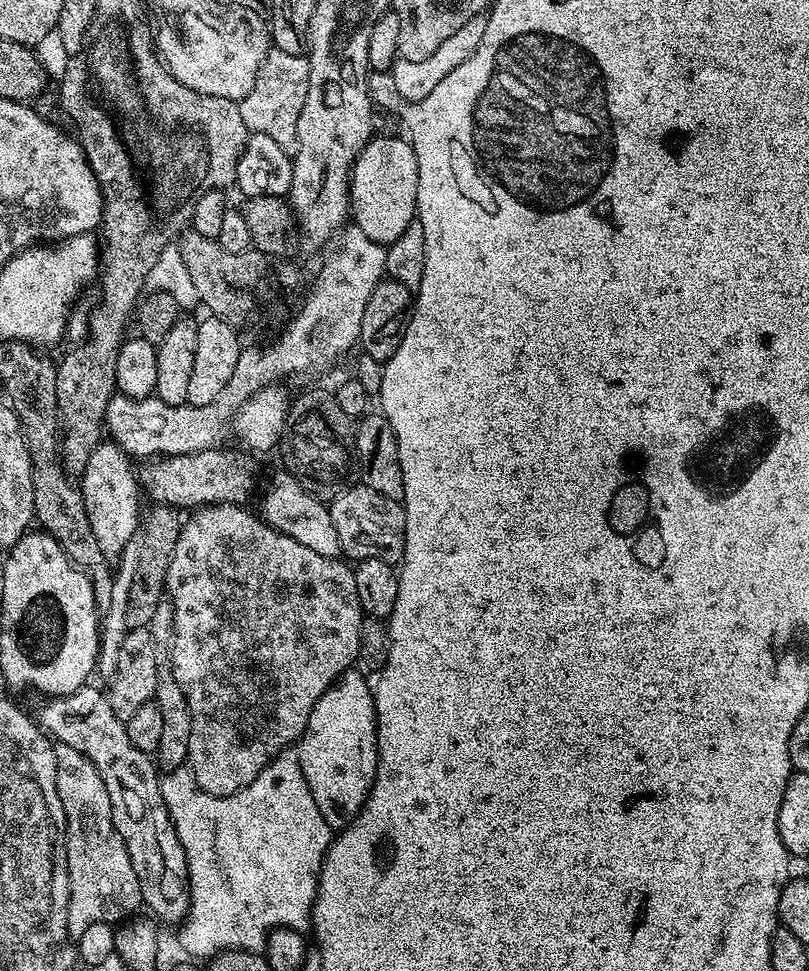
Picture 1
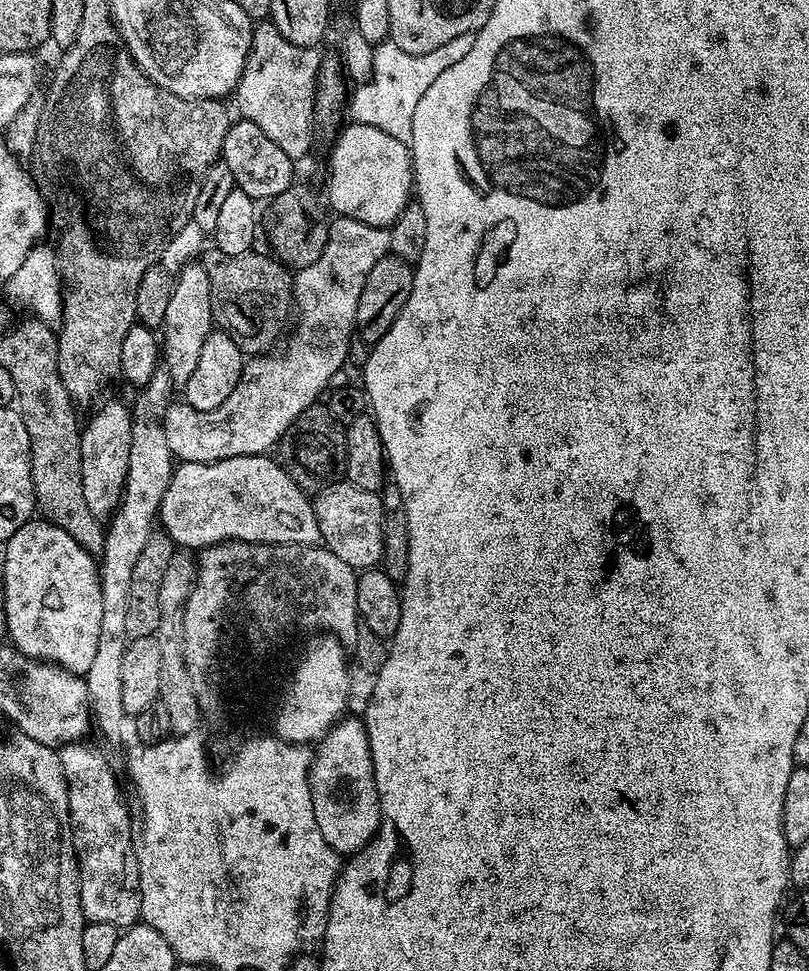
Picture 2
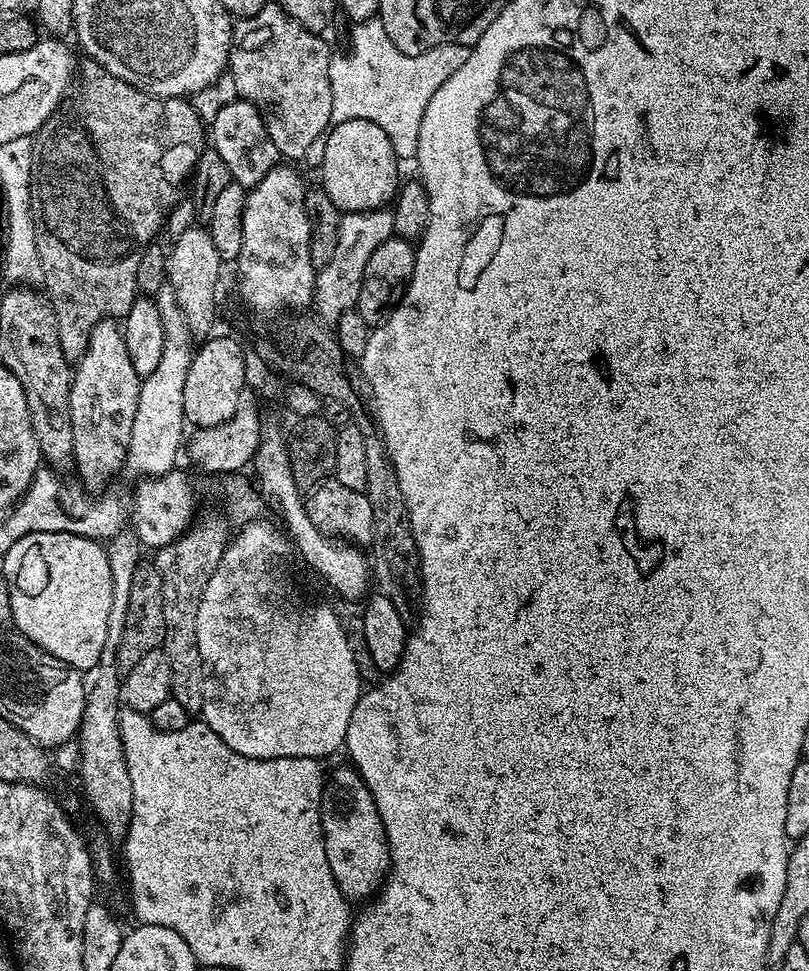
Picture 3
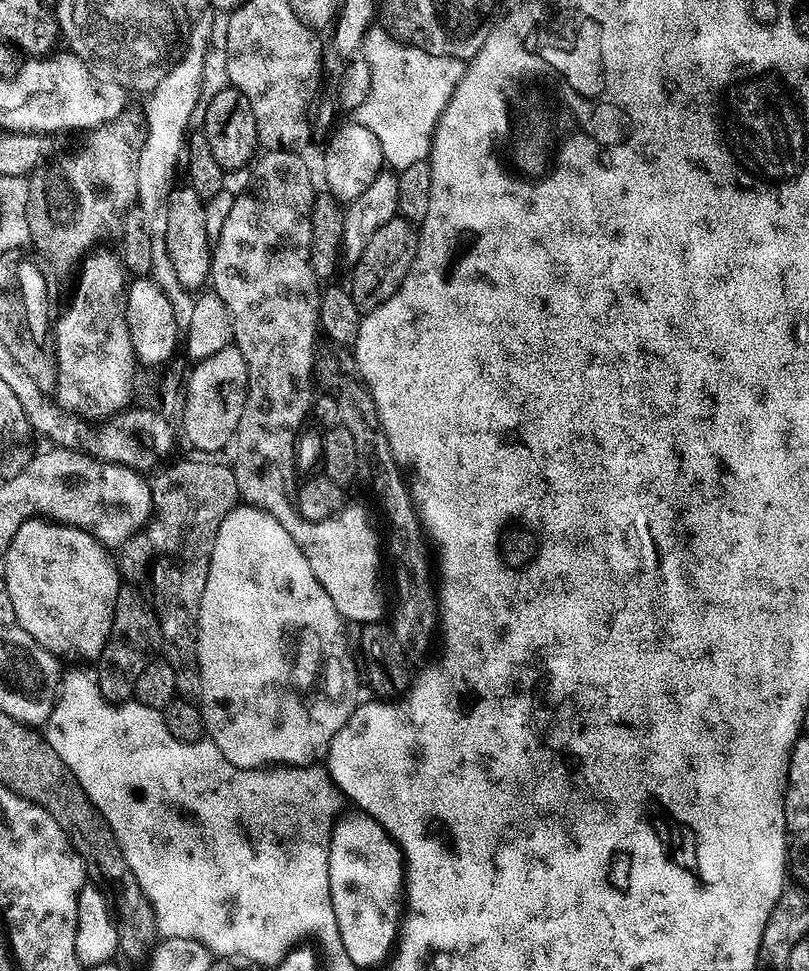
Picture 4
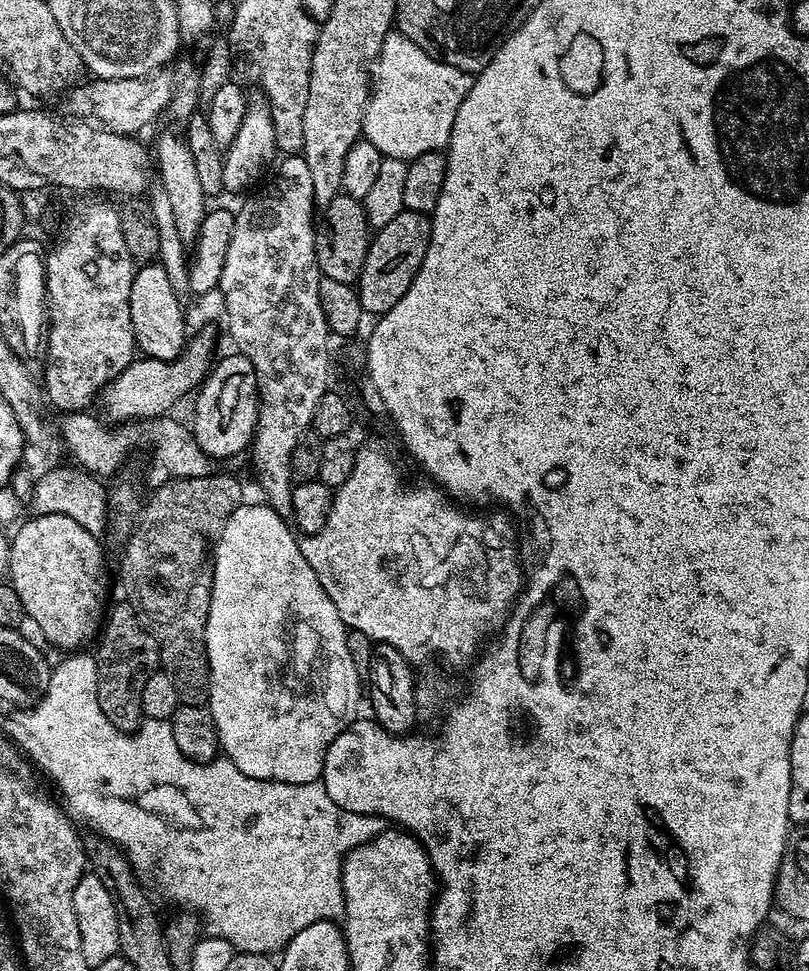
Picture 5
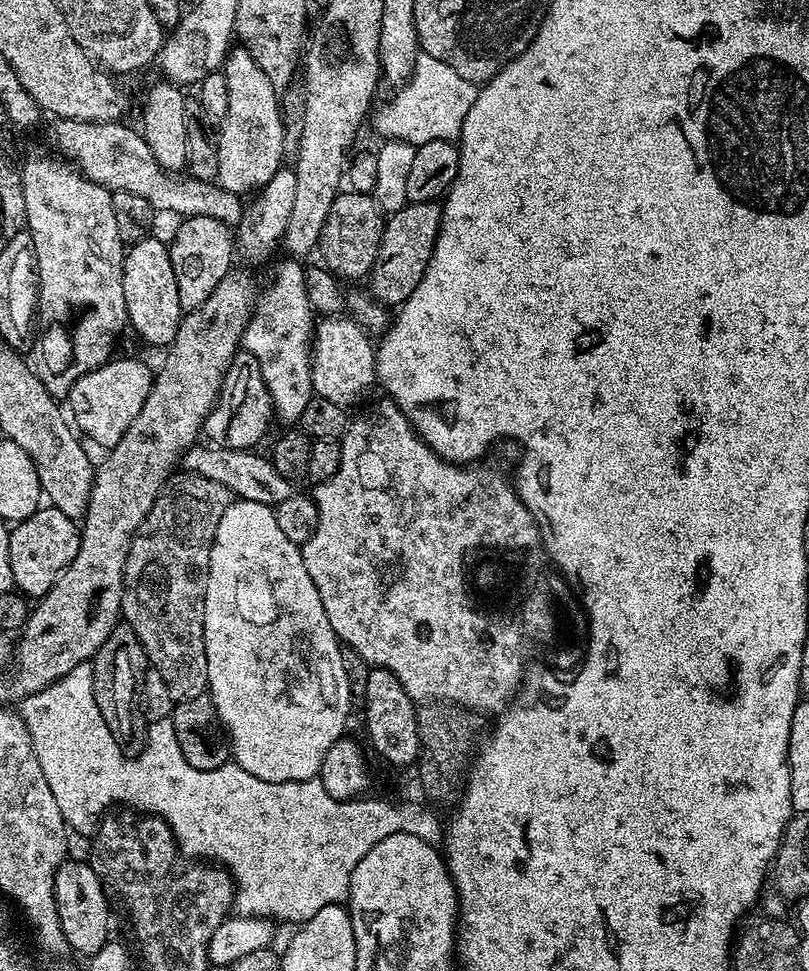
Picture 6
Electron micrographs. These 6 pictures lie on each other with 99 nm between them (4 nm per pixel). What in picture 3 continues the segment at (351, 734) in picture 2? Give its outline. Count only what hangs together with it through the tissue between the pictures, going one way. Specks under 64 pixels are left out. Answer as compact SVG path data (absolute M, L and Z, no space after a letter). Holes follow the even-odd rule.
M355 767L340 768L331 773L330 782L325 783L324 799L320 802L320 821L324 823L324 845L326 846L326 862L330 862L330 870L334 874L334 882L340 887L340 893L345 898L352 896L373 895L382 883L382 874L390 867L390 853L388 851L388 835L382 830L380 810L372 803L372 792L364 784Z

